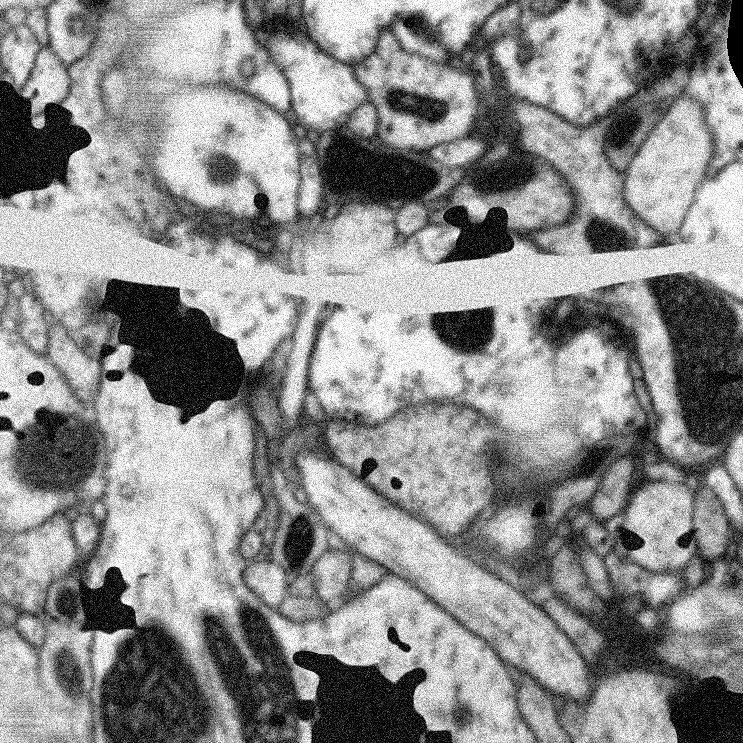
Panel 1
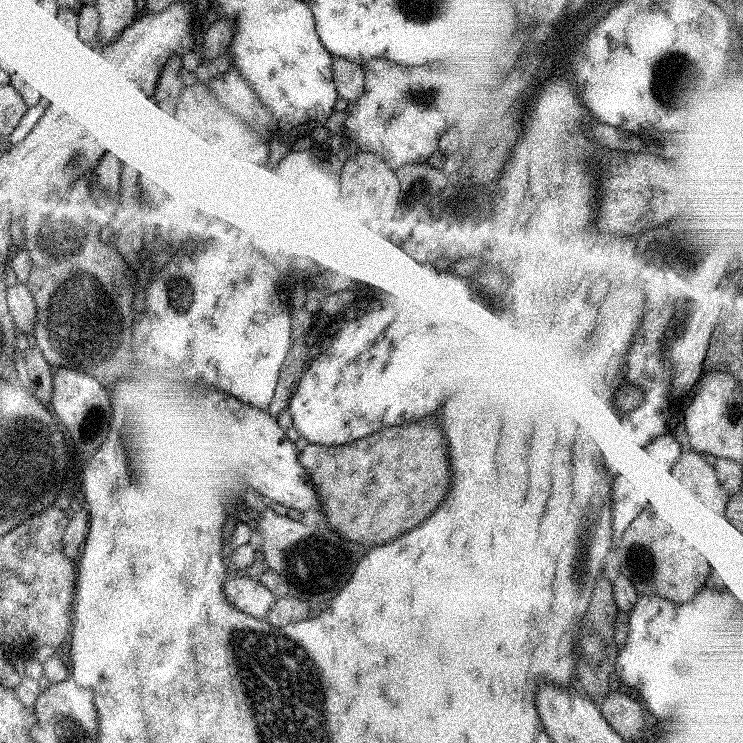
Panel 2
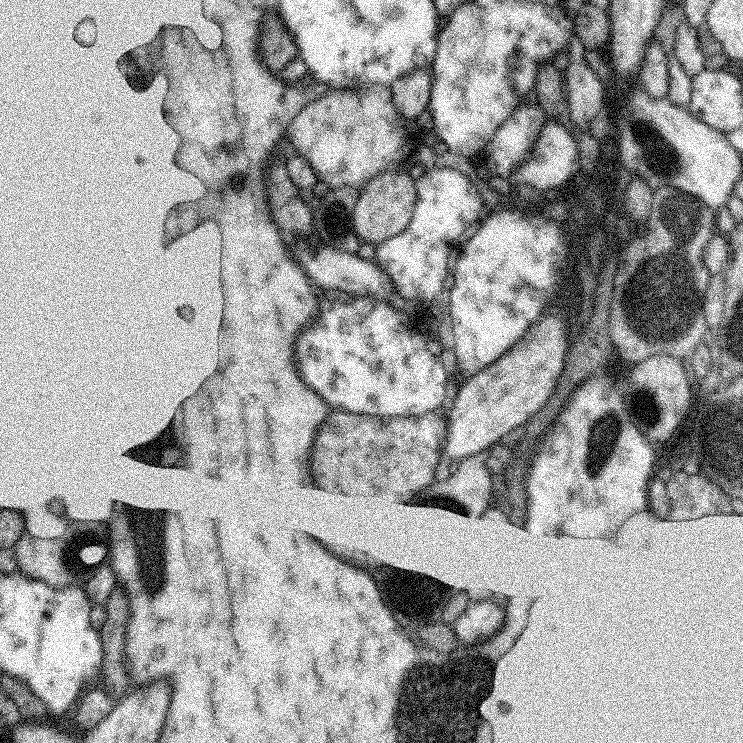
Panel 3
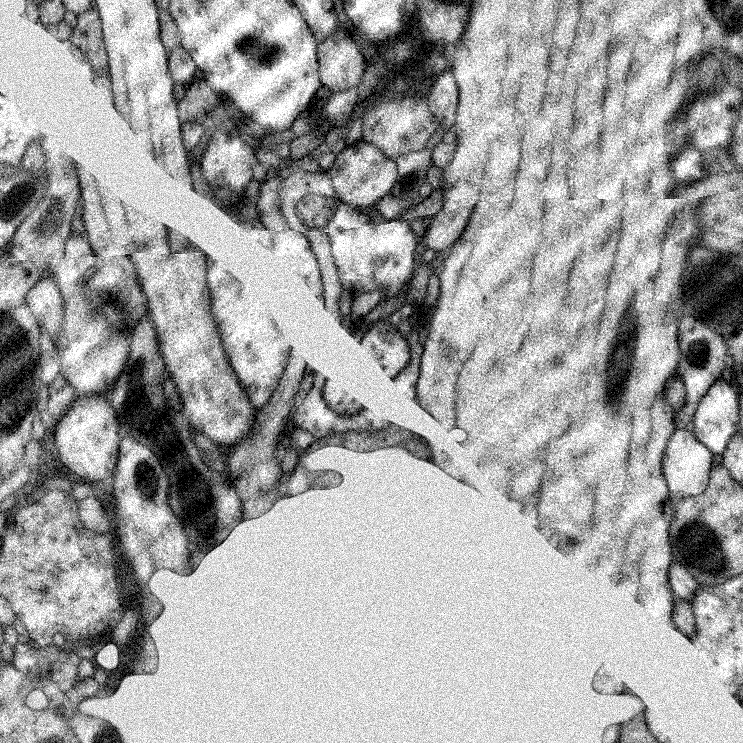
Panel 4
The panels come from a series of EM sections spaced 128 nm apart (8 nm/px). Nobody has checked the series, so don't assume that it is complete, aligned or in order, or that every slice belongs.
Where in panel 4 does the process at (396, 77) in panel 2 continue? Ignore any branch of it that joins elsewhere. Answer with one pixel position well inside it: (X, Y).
(399, 126)

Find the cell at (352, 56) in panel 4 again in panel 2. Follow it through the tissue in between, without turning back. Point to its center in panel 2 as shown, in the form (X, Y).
(348, 76)

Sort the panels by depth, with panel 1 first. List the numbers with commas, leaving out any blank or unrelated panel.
1, 2, 3, 4

